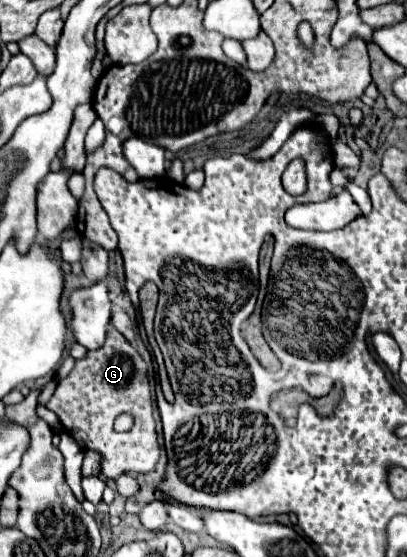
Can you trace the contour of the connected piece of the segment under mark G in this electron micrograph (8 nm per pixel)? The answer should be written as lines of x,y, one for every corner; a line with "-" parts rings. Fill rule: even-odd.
113,325
107,327
105,345
87,351
83,359
75,361
73,371
65,379
59,379
45,407
59,417
65,431
75,437
81,449
101,453
105,477
115,479
121,473
147,473
155,467
161,451
155,433
145,361
-
121,413
129,413
135,423
129,431
115,433
113,423

